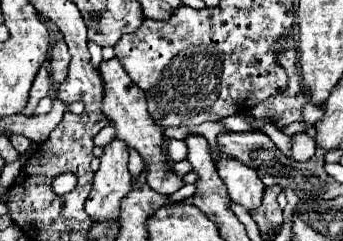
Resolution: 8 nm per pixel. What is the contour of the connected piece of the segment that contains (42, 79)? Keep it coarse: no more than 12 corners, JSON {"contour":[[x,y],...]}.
{"contour":[[41,67],[30,89],[23,115],[33,115],[37,103],[49,93],[51,77]]}

